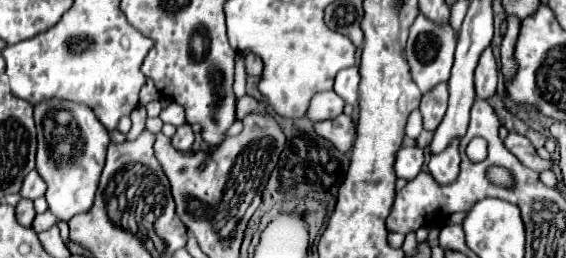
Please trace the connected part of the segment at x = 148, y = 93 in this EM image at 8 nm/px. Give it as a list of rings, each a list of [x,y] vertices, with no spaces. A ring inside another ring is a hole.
[[[148,79],[144,85],[142,85],[142,89],[140,89],[140,105],[146,105],[146,103],[150,103],[150,101],[156,101],[160,97],[160,93],[154,89],[154,83]]]

